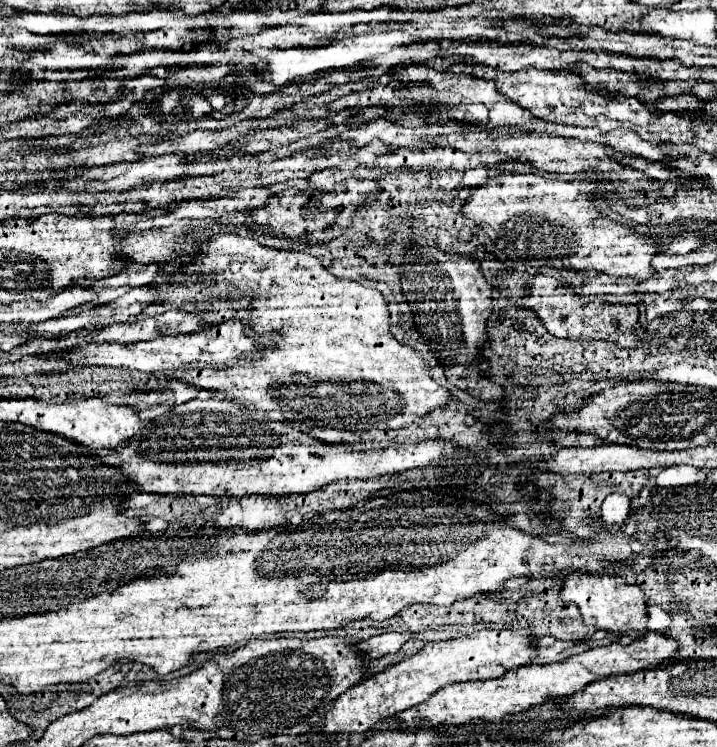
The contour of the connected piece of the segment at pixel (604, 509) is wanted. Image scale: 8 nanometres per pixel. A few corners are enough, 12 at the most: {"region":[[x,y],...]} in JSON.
{"region":[[613,493],[601,505],[607,524],[623,523],[630,510],[625,494]]}

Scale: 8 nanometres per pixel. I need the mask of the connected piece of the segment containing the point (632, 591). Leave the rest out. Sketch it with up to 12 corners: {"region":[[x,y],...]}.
{"region":[[609,574],[565,580],[583,622],[643,636],[647,604],[639,586]]}

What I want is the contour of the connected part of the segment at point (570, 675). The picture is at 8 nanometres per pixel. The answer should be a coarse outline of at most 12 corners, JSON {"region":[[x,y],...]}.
{"region":[[659,632],[497,679],[447,684],[397,720],[461,726],[655,668]]}

